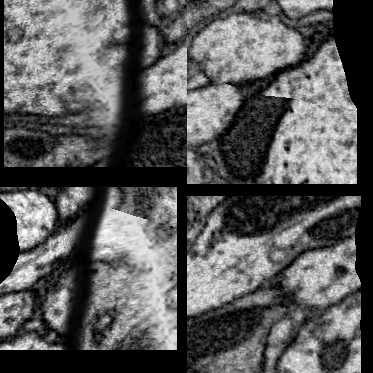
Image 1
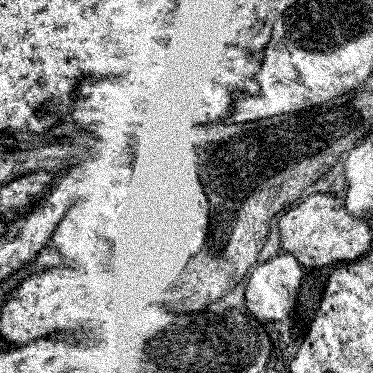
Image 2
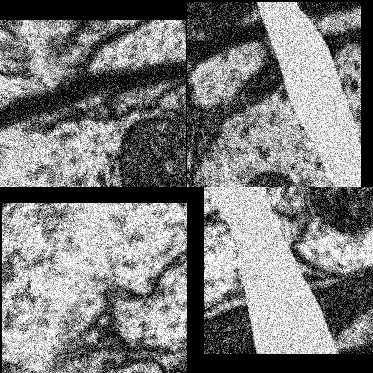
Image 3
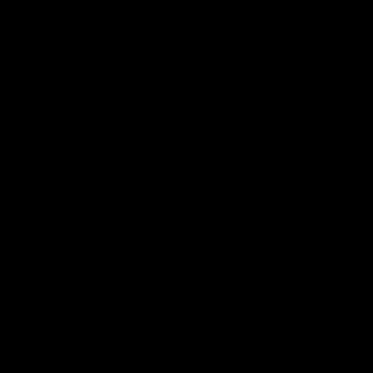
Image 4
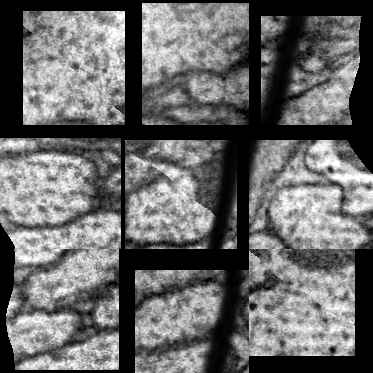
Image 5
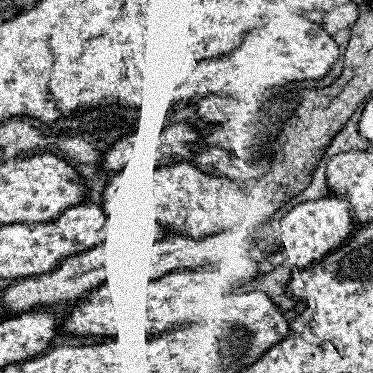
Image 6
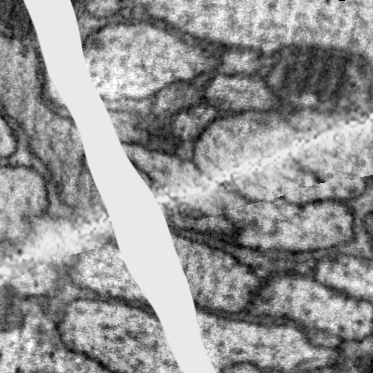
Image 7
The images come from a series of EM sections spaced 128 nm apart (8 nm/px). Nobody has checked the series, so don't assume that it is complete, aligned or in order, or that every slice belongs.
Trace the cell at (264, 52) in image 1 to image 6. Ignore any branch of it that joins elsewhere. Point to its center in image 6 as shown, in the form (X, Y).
(371, 181)

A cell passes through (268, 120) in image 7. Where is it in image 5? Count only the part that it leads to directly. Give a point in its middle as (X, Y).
(172, 211)

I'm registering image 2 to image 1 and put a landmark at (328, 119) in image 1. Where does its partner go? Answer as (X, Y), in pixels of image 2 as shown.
(366, 305)

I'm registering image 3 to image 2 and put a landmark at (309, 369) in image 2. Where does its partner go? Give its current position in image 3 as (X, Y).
(237, 177)

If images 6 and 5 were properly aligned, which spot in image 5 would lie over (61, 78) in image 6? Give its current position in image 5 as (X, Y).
(93, 55)

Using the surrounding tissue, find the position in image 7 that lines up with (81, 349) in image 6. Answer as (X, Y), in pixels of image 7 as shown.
(270, 327)

